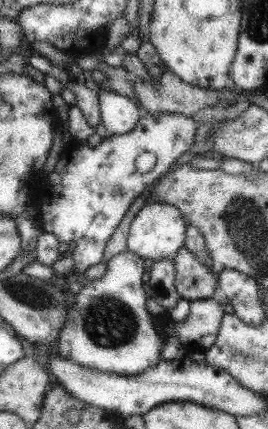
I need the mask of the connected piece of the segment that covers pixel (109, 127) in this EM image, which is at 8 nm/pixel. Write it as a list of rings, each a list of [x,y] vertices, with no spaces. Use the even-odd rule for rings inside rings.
[[[104,86],[100,87],[97,97],[101,123],[108,134],[122,135],[134,129],[140,115],[130,100],[116,95]]]

